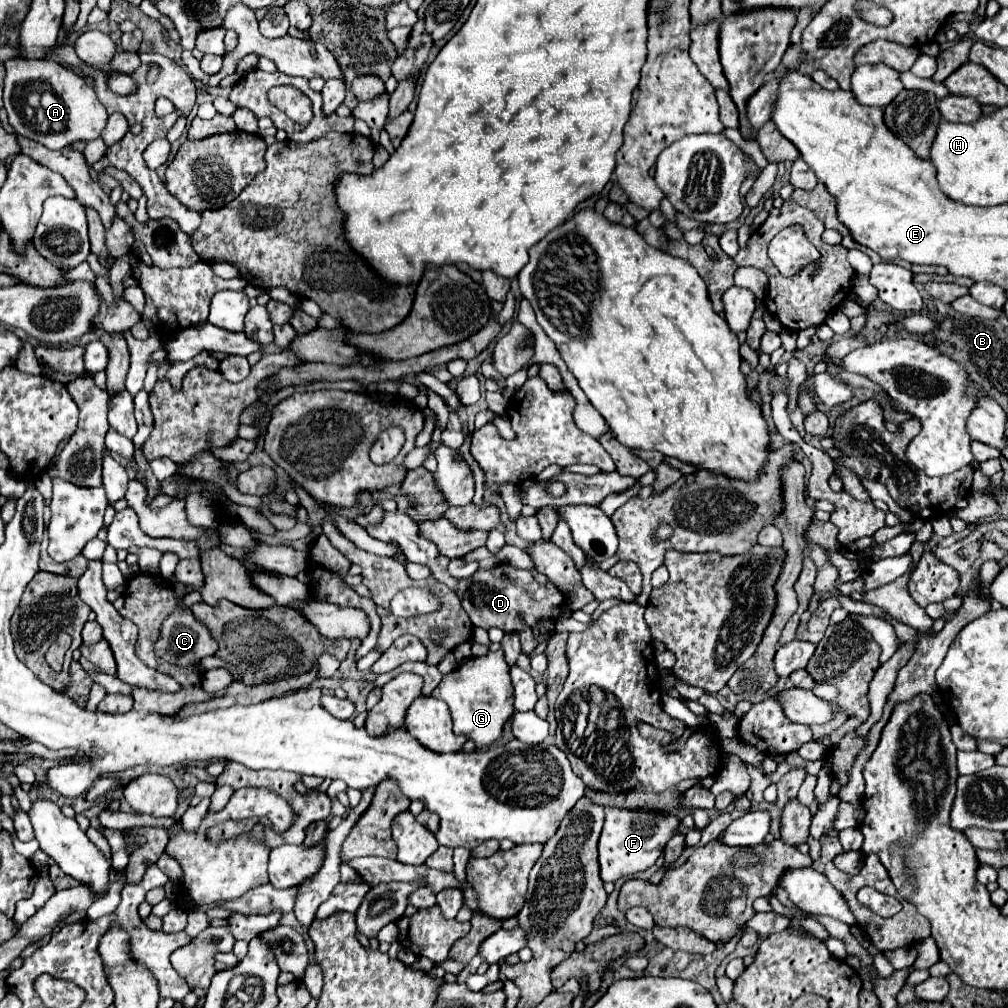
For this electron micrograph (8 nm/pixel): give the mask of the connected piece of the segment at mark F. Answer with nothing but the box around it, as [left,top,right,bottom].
[599,809,679,883]

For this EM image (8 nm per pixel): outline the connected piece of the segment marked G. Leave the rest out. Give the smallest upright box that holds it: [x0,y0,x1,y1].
[433,651,515,749]

